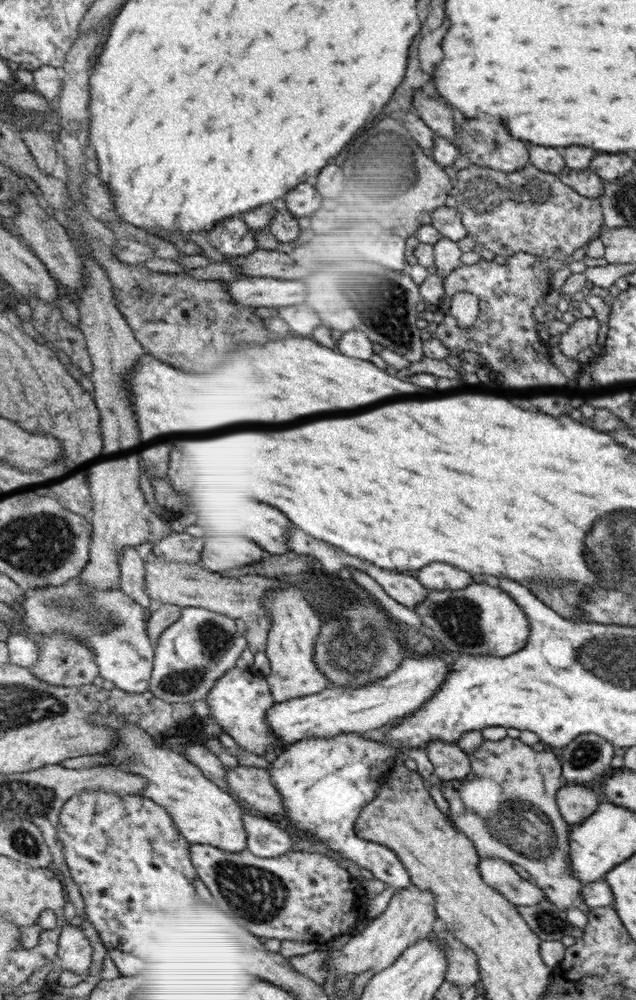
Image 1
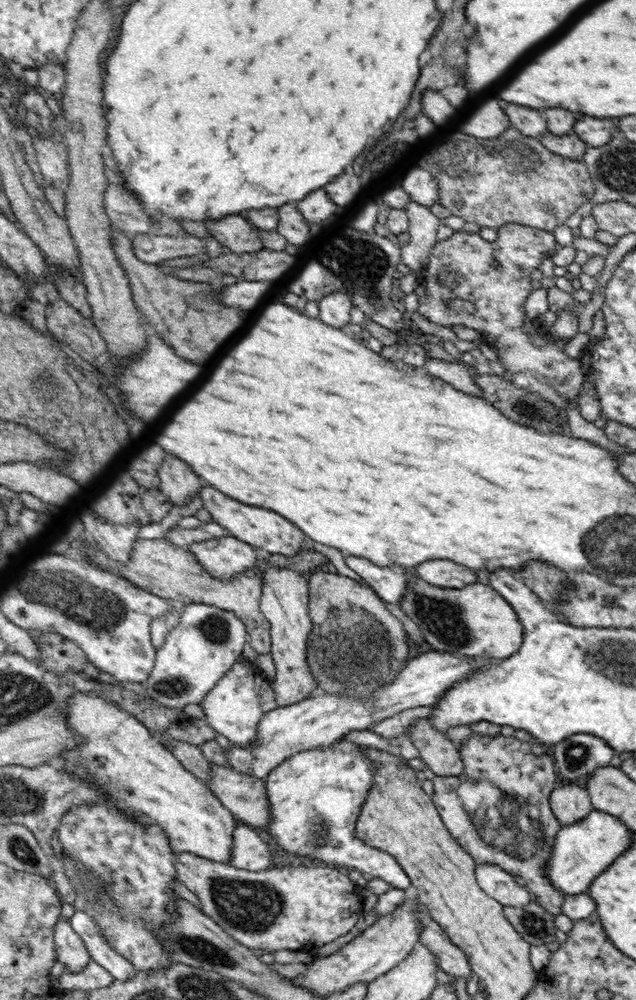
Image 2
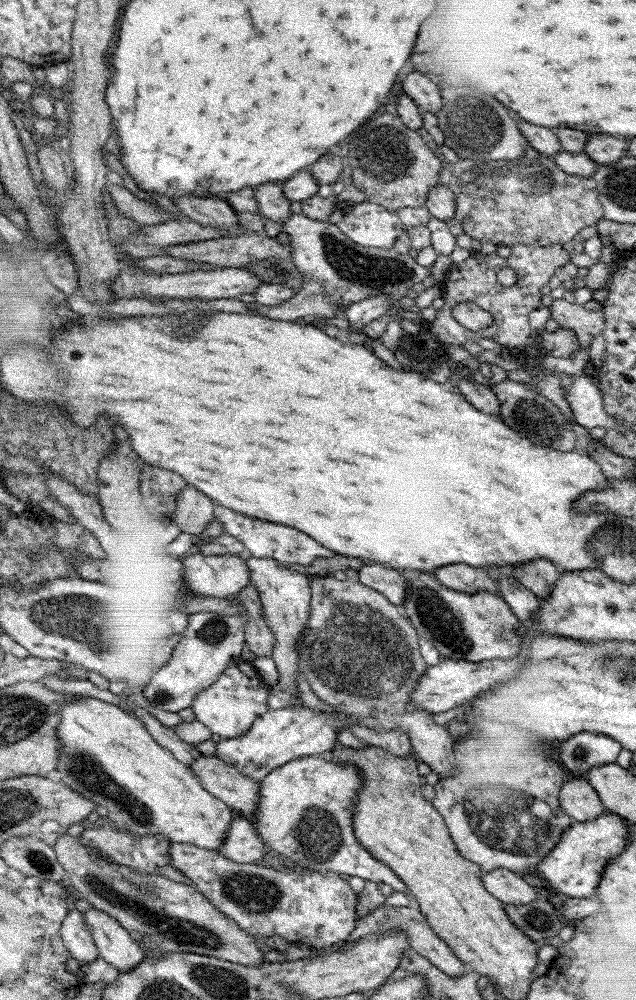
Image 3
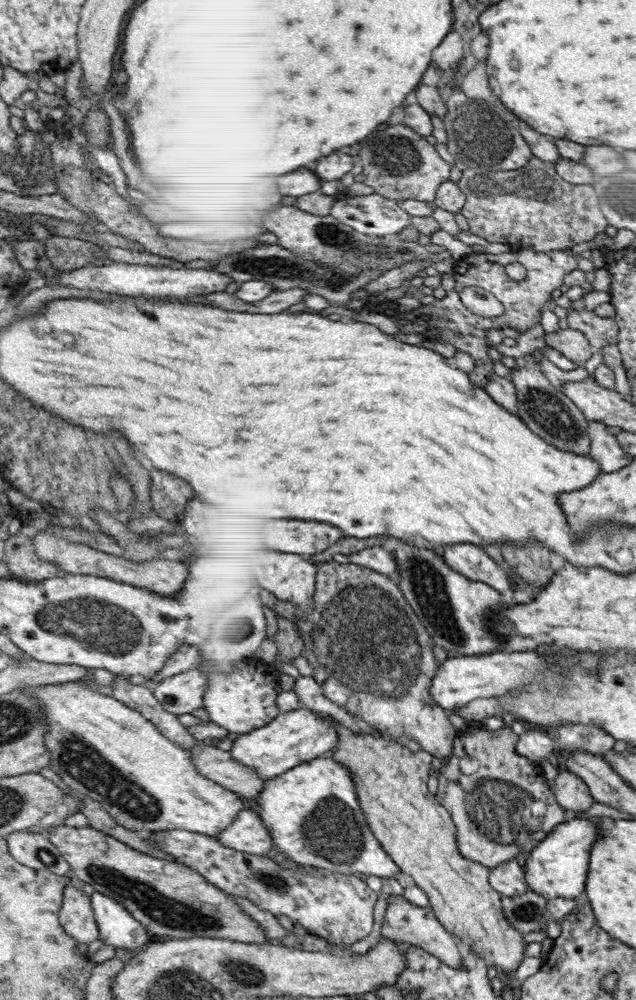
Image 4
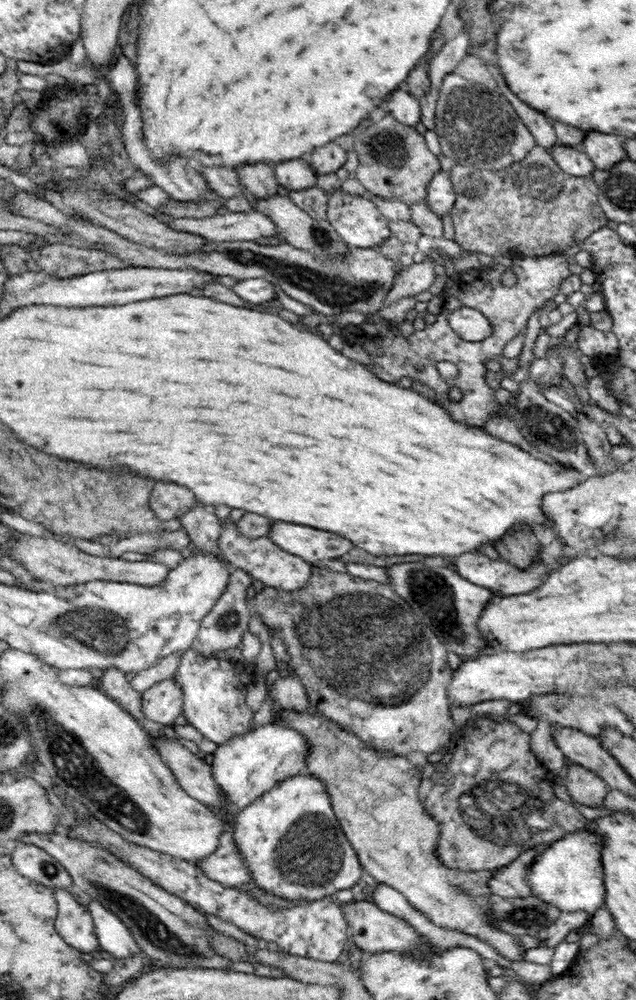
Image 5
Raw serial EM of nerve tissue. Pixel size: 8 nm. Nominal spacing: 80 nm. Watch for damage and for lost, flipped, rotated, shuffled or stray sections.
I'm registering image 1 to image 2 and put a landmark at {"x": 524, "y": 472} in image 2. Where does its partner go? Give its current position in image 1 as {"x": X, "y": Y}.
{"x": 522, "y": 464}

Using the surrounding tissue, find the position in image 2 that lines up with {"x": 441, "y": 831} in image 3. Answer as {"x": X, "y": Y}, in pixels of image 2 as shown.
{"x": 438, "y": 824}

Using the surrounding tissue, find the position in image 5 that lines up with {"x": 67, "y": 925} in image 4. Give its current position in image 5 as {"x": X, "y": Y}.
{"x": 64, "y": 936}

